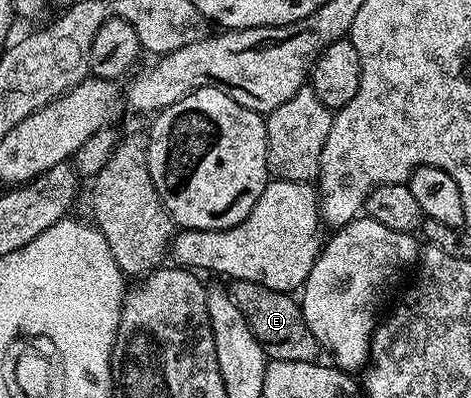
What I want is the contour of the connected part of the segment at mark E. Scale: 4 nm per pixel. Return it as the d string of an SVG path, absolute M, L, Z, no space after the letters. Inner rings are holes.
M235 282L229 293L232 300L241 308L241 316L253 328L253 336L267 353L268 359L276 362L314 362L321 354L321 347L317 336L309 332L309 324L303 319L303 307L295 302L286 290L265 288L261 284L252 282Z

